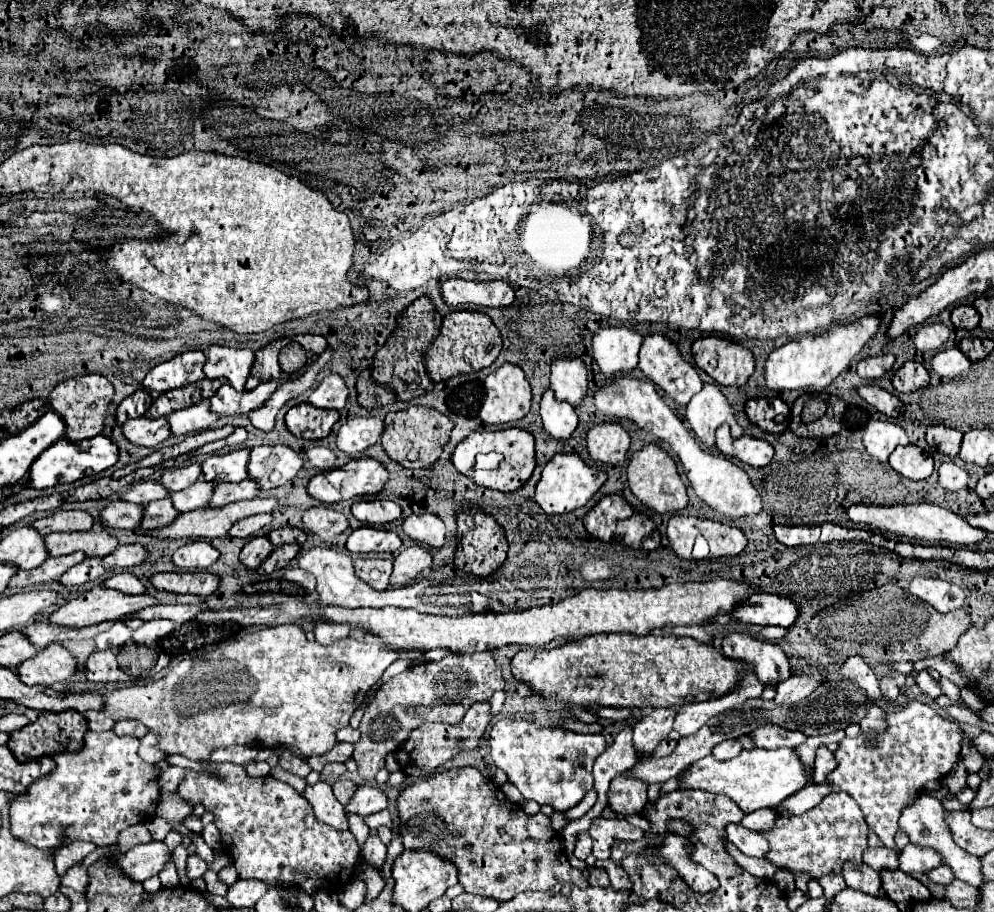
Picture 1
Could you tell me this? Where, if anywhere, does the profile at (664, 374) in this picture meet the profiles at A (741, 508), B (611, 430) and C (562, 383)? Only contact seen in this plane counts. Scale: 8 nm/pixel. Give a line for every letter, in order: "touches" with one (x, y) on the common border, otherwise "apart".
A: touches (654, 384)
B: apart
C: apart

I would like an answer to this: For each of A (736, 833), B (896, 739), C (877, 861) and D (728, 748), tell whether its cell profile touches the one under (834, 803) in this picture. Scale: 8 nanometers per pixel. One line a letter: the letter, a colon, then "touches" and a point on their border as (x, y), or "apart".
A: touches (765, 841)
B: touches (856, 804)
C: touches (862, 855)
D: apart

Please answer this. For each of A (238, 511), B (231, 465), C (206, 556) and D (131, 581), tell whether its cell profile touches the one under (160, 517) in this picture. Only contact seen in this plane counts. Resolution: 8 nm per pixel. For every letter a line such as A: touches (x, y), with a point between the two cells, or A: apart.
A: touches (165, 526)
B: apart
C: apart
D: apart

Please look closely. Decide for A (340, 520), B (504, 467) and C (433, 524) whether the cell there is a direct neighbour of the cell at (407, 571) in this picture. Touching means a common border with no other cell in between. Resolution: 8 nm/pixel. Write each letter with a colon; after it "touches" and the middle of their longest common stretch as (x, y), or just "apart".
A: apart
B: apart
C: touches (422, 544)

